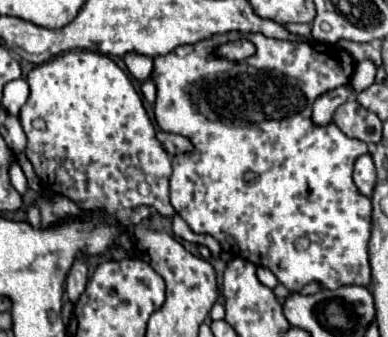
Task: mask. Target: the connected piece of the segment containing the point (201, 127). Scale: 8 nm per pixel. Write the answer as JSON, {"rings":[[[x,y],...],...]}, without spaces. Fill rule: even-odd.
{"rings":[[[228,32],[228,34],[216,34],[212,38],[200,40],[196,44],[188,44],[188,46],[178,46],[176,50],[172,50],[166,56],[156,56],[154,58],[154,70],[152,70],[152,80],[158,88],[158,96],[156,96],[156,122],[164,132],[172,132],[172,134],[180,134],[184,138],[188,138],[194,146],[194,150],[174,156],[172,160],[172,176],[170,176],[170,202],[176,210],[176,214],[192,228],[192,232],[196,234],[210,234],[214,236],[222,250],[230,256],[238,256],[244,260],[250,260],[256,266],[264,266],[268,270],[272,270],[272,274],[278,278],[280,284],[284,284],[288,290],[298,292],[302,290],[306,284],[310,282],[320,282],[322,288],[328,290],[336,290],[340,286],[370,286],[370,260],[368,260],[368,240],[370,240],[370,214],[372,214],[372,204],[370,198],[366,198],[354,184],[352,178],[352,168],[354,168],[354,160],[360,154],[368,152],[366,143],[349,138],[334,123],[326,127],[318,127],[312,122],[312,106],[318,100],[318,96],[340,88],[344,84],[350,82],[354,74],[354,58],[342,50],[336,44],[310,44],[310,42],[286,42],[286,40],[276,40],[276,38],[266,38],[262,34],[242,34],[242,32]],[[246,38],[256,46],[256,54],[250,60],[244,60],[242,64],[232,64],[228,60],[210,60],[210,56],[206,56],[206,52],[210,52],[210,48],[214,48],[214,44],[224,44],[230,40],[240,40]],[[246,172],[254,172],[256,178],[252,182],[248,182],[244,178]]]}

